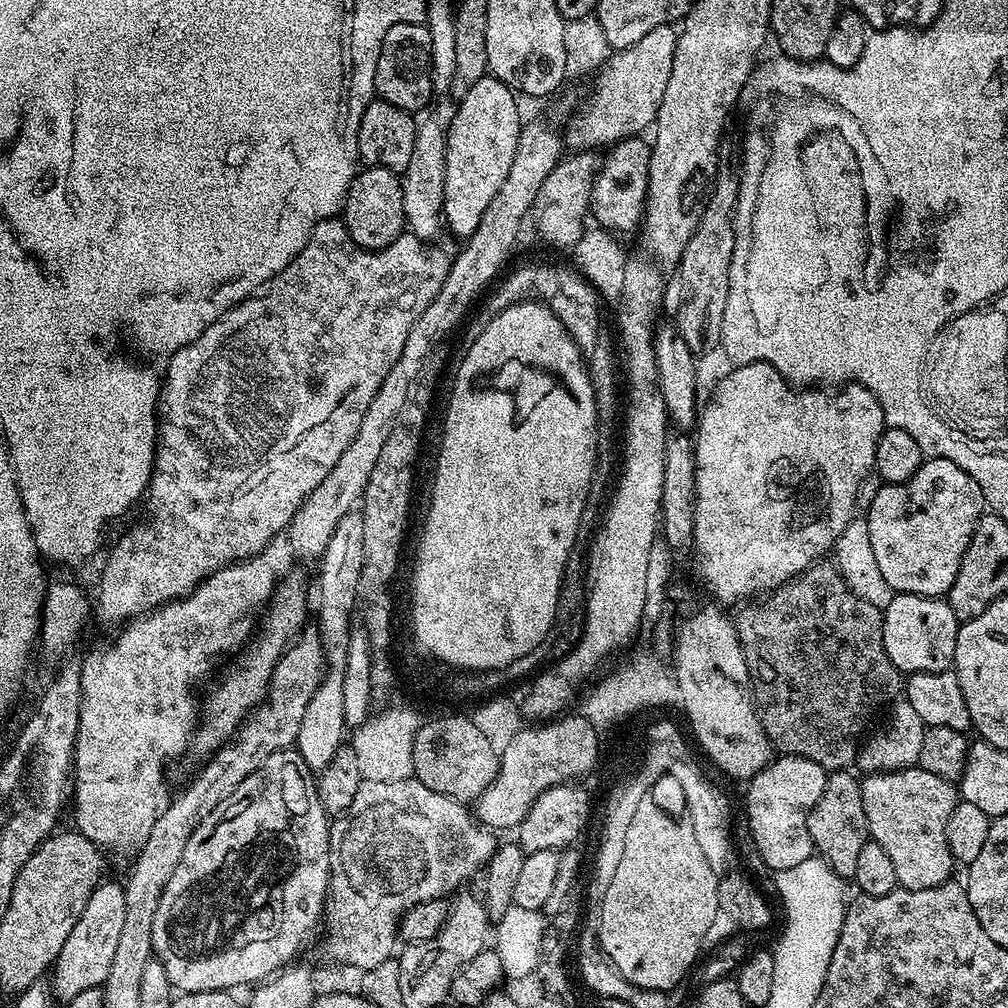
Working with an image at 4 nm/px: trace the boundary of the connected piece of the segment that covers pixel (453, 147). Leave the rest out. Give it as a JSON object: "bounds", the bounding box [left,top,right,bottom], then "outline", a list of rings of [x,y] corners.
{"bounds":[443,74,522,238],"outline":[[[485,74],[475,86],[470,86],[466,98],[462,98],[456,105],[456,113],[452,121],[446,124],[446,178],[444,190],[444,218],[443,223],[459,238],[467,238],[478,230],[478,222],[482,214],[486,214],[486,206],[494,202],[494,194],[502,186],[506,174],[510,171],[510,164],[514,161],[514,154],[519,144],[519,134],[522,127],[520,108],[516,105],[517,93],[507,88],[501,80],[490,74]]]}

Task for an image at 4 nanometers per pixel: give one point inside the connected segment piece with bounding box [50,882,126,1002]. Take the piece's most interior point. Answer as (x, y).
(86, 957)

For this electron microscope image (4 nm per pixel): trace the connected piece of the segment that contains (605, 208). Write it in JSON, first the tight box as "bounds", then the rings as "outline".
{"bounds":[591,136,652,234],"outline":[[[630,136],[617,140],[607,152],[608,157],[603,157],[592,186],[591,219],[596,219],[601,229],[612,234],[635,233],[644,219],[644,200],[648,196],[648,166],[652,153],[649,141]]]}

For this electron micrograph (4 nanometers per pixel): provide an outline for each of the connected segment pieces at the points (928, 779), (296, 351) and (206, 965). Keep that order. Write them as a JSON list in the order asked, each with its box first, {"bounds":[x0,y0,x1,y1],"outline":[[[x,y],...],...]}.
[{"bounds":[860,766,958,892],"outline":[[[919,766],[899,768],[893,772],[873,772],[860,780],[862,790],[862,807],[866,809],[866,822],[871,840],[878,842],[882,850],[894,866],[894,878],[899,887],[913,892],[914,890],[930,890],[930,886],[945,884],[953,879],[954,861],[950,854],[950,846],[946,842],[946,822],[950,822],[950,814],[958,799],[958,788],[953,781],[938,778],[938,774],[930,774],[930,770],[922,770]]]},{"bounds":[94,219,453,626],"outline":[[[343,219],[320,220],[318,226],[314,226],[306,246],[302,246],[299,254],[286,267],[281,268],[277,276],[270,278],[243,302],[235,304],[229,312],[219,316],[194,342],[167,357],[168,373],[163,373],[162,376],[156,450],[152,478],[143,501],[144,517],[140,524],[134,525],[113,546],[112,553],[104,560],[104,569],[100,572],[100,593],[96,600],[94,596],[94,612],[95,615],[96,612],[100,615],[102,623],[120,626],[155,608],[161,608],[172,600],[181,600],[219,568],[236,564],[239,560],[249,560],[273,538],[283,533],[304,504],[305,498],[320,485],[326,474],[330,474],[330,470],[334,470],[346,446],[354,442],[358,426],[362,426],[362,414],[366,414],[370,402],[374,402],[374,394],[378,394],[382,378],[390,374],[390,366],[398,362],[398,354],[402,354],[402,346],[406,346],[406,338],[410,335],[414,322],[418,322],[422,310],[426,310],[426,306],[434,302],[438,290],[442,290],[442,282],[446,282],[446,274],[452,265],[453,253],[438,245],[436,242],[420,240],[413,232],[405,230],[390,246],[375,250],[363,248],[354,242],[354,238],[350,238]]]},{"bounds":[152,750,330,993],"outline":[[[285,750],[270,754],[254,774],[250,774],[230,794],[230,798],[222,798],[206,818],[190,834],[190,842],[186,842],[186,850],[182,850],[182,858],[170,880],[166,882],[164,893],[158,898],[158,910],[154,910],[154,924],[152,926],[152,950],[155,959],[159,960],[166,970],[166,978],[177,993],[186,992],[219,992],[221,990],[236,990],[239,984],[255,985],[273,974],[279,973],[292,959],[296,951],[311,938],[322,924],[324,905],[328,899],[328,883],[330,882],[330,842],[328,841],[328,825],[330,816],[325,812],[313,777],[308,771],[306,762],[295,750]]]}]

